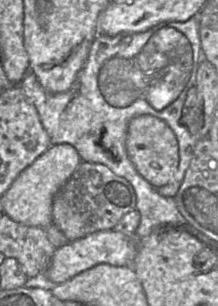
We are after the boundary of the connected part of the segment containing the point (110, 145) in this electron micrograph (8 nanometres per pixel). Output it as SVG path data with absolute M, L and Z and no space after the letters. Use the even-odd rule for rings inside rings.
M198 16L185 22L162 22L141 33L108 36L99 33L91 45L88 59L78 73L71 87L60 93L46 91L33 73L27 73L18 84L27 99L35 106L40 121L47 131L52 145L70 144L78 152L82 162L98 163L107 166L116 175L125 178L133 187L140 222L136 235L147 237L160 225L179 225L186 221L178 211L173 197L163 197L136 170L126 150L126 137L130 120L139 115L153 115L163 120L174 132L178 141L180 158L176 175L182 182L193 156L197 139L182 123L182 111L189 88L195 85L196 72L202 60Z

